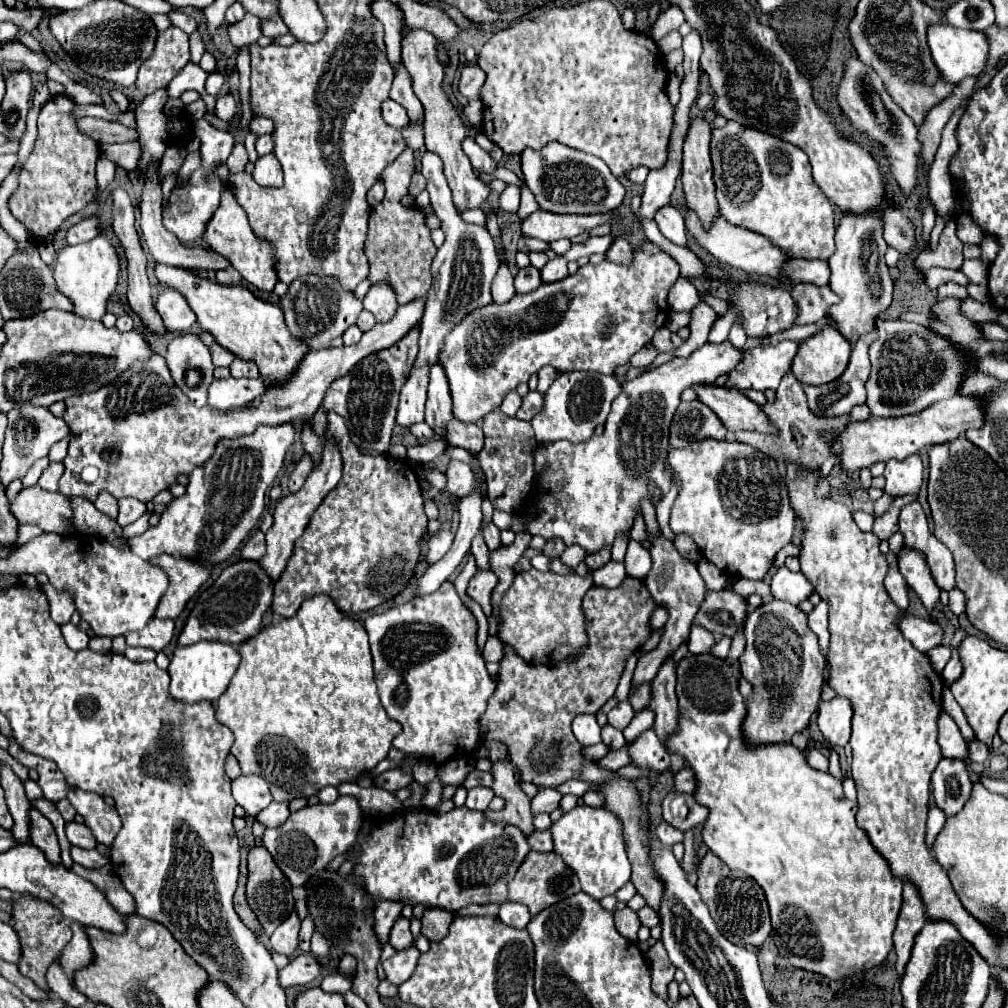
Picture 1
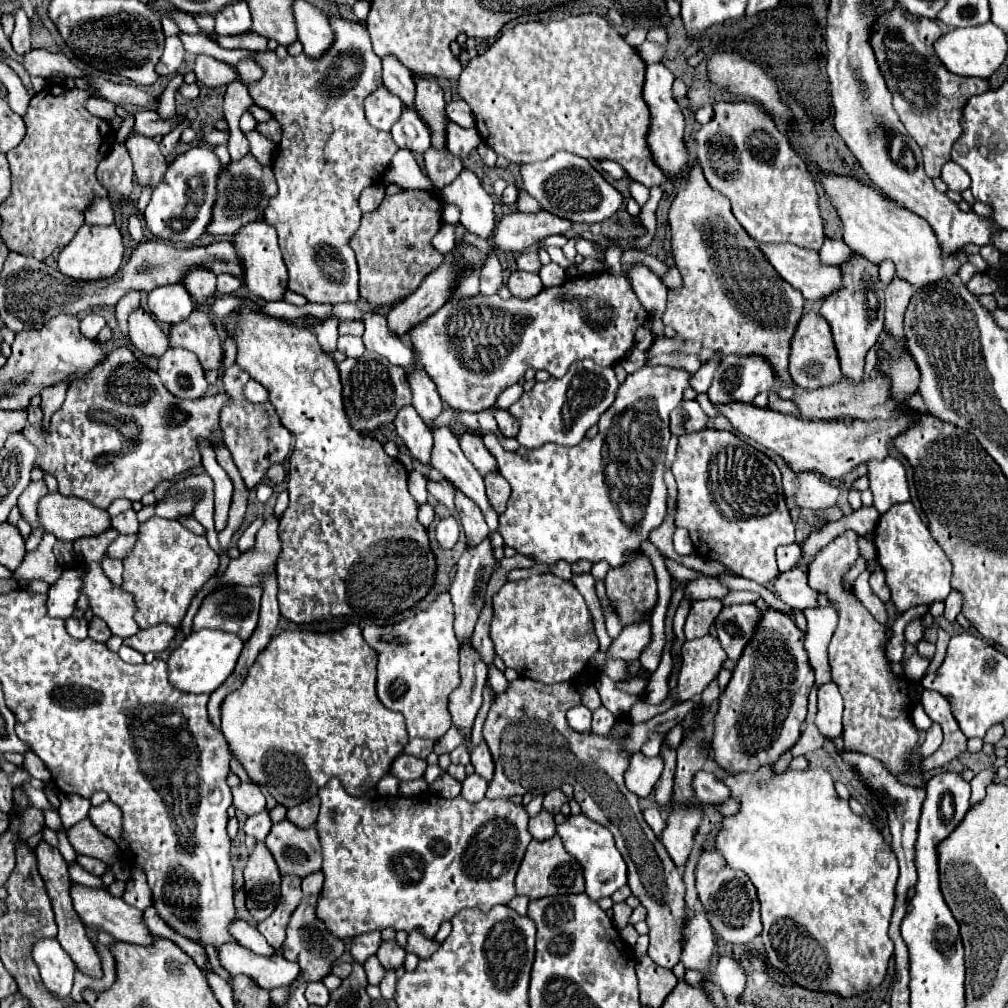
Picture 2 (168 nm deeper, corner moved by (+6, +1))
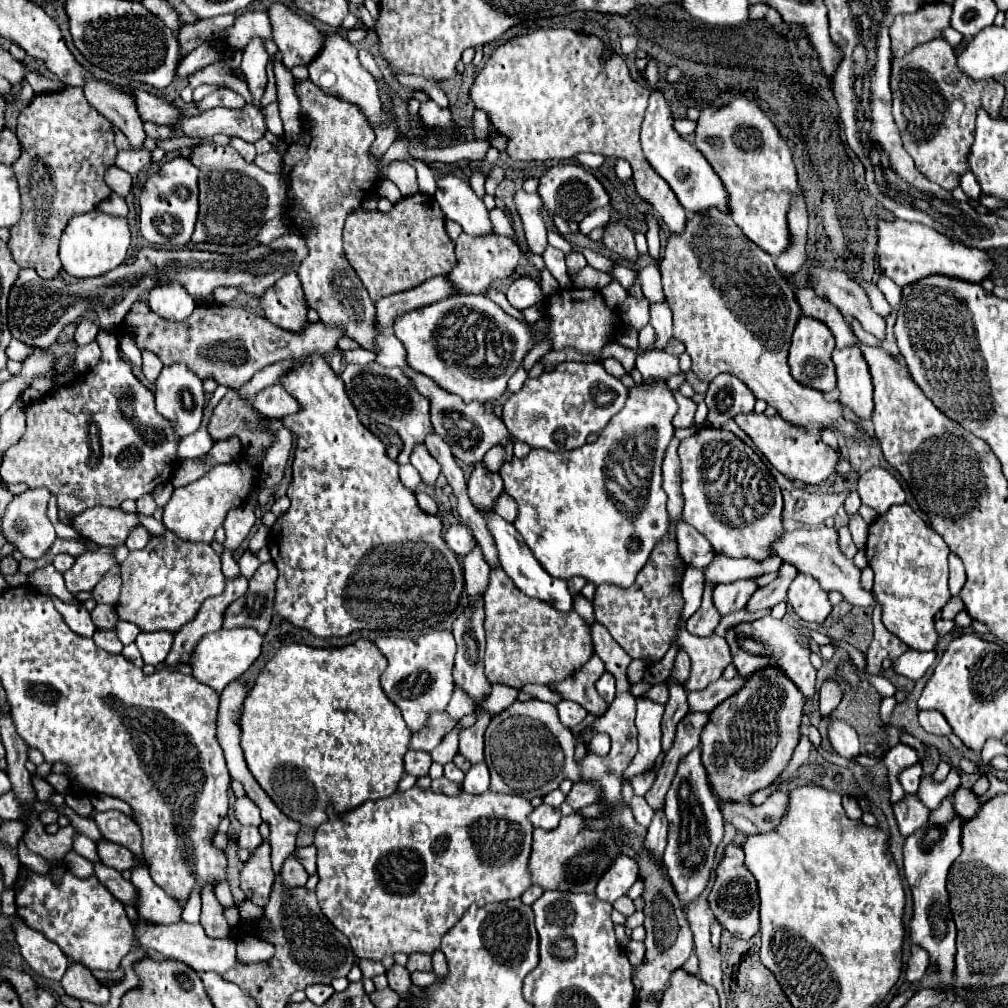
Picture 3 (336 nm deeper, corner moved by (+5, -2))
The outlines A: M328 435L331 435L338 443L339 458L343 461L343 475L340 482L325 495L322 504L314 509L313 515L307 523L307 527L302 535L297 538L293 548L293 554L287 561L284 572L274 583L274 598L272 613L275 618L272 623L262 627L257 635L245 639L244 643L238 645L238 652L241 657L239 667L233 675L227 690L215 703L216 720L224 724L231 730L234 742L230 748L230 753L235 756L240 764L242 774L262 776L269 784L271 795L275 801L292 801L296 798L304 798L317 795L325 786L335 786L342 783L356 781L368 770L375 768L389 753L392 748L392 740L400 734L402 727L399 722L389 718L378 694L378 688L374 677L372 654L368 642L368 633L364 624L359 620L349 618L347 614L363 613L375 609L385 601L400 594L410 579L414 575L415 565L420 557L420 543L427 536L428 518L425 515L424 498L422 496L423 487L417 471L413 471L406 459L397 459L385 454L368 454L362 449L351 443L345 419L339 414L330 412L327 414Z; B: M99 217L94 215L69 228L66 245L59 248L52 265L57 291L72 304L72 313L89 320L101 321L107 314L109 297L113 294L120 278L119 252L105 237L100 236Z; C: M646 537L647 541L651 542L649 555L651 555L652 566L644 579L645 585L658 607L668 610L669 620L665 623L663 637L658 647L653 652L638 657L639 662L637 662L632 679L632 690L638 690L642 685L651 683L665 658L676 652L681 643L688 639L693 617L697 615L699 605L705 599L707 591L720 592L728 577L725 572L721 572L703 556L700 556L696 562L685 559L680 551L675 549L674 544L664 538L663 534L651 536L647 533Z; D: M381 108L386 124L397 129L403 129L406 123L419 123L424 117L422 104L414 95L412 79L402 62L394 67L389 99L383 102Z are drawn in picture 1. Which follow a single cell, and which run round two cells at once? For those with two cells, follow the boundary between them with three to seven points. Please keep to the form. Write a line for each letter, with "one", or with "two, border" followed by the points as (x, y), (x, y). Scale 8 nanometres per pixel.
A: two, border (346, 614), (326, 594), (316, 594), (308, 597), (291, 617), (275, 617)
B: two, border (98, 235), (87, 241), (66, 245)
C: two, border (696, 562), (697, 571), (709, 590)
D: two, border (389, 99), (396, 101), (405, 110), (410, 122)

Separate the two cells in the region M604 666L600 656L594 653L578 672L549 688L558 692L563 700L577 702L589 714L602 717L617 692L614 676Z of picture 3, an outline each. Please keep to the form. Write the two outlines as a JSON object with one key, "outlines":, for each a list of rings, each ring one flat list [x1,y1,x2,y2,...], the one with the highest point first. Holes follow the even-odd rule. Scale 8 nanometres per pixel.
{"outlines":[[[594,653,592,658,572,674,570,678,559,682,559,684,549,685,549,688,558,692,563,700,570,700,580,704,589,714,602,717,609,708,608,703,600,697,596,690,596,682,604,674,604,662,598,654]],[[608,671,604,672,599,680,597,680,595,687,598,694,600,694,600,697,602,697,608,705,611,705,615,700,617,692,617,685,614,676]]]}

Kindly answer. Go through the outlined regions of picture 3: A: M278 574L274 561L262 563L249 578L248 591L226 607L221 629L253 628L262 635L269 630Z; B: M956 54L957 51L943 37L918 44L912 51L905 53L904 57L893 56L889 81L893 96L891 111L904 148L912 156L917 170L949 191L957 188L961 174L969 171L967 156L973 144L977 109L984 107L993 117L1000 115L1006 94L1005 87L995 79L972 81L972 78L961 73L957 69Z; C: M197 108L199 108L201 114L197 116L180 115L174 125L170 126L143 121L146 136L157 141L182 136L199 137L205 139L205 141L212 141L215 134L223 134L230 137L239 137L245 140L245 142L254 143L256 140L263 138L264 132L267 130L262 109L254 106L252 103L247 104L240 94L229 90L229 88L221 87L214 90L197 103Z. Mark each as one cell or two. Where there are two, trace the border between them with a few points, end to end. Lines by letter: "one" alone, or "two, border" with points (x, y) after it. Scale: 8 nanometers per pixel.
A: one
B: one
C: two, border (246, 104), (240, 107), (217, 106), (201, 111)

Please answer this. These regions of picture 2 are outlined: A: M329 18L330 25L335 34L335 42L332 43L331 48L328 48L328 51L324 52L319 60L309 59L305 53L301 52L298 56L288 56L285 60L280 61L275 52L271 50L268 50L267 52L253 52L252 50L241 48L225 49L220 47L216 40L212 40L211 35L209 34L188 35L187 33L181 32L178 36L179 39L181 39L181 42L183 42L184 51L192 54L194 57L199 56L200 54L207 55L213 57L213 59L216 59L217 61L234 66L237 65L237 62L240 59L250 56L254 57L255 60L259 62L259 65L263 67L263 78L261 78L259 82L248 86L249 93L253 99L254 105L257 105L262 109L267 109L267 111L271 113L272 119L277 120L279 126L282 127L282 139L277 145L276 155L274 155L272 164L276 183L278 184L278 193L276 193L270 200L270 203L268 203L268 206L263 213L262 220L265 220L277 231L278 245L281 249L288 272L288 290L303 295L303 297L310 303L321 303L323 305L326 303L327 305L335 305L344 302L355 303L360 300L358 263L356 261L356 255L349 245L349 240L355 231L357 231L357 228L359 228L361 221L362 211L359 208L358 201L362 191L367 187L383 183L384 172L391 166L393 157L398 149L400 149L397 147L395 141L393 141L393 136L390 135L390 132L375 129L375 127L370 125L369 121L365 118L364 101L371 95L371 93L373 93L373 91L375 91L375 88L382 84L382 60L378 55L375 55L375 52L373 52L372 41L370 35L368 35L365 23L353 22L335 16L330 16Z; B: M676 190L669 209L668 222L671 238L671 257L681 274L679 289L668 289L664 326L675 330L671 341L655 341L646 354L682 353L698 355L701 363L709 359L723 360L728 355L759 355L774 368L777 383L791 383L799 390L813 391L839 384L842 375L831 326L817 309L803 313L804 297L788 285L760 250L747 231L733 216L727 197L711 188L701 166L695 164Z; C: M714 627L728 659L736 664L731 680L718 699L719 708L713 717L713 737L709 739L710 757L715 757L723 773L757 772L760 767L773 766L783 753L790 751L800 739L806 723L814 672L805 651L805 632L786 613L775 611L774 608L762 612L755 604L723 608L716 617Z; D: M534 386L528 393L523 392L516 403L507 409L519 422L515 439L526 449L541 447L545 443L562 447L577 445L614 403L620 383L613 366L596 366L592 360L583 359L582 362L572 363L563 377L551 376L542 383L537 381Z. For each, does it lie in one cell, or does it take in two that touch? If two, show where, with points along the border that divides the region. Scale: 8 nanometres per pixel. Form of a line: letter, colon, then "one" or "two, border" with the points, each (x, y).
A: one
B: two, border (804, 313), (798, 320), (790, 338), (787, 356), (787, 370), (794, 383)
C: two, border (762, 612), (755, 626), (754, 634), (743, 648), (736, 662)
D: one

